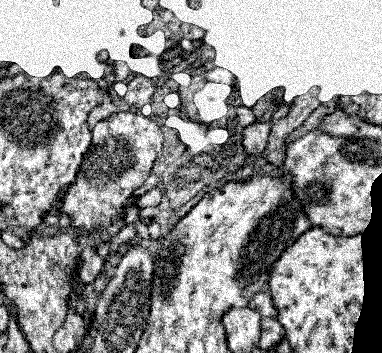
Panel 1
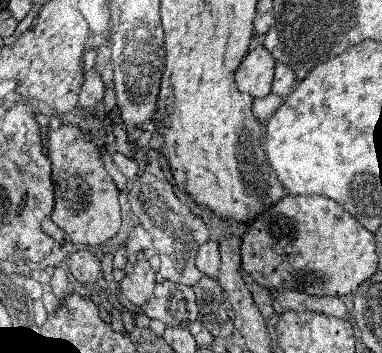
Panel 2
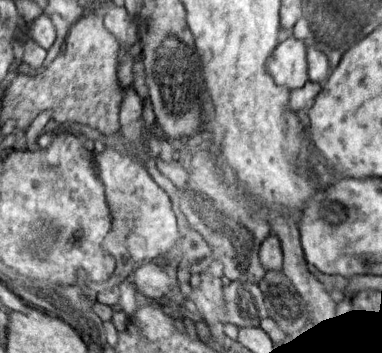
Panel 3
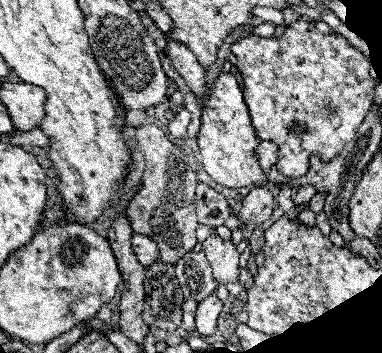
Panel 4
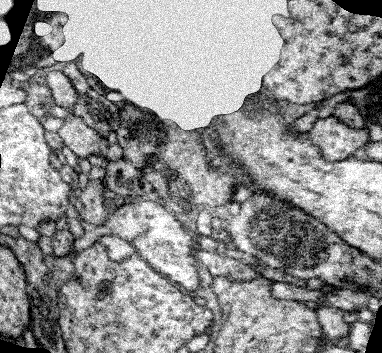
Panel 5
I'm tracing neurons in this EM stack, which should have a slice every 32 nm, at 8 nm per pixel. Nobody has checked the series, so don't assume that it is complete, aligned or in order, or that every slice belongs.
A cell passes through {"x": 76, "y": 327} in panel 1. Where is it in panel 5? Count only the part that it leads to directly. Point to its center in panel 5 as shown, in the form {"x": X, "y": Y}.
{"x": 332, "y": 320}

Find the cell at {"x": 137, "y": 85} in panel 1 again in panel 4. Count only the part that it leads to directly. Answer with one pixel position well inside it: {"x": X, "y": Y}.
{"x": 257, "y": 207}

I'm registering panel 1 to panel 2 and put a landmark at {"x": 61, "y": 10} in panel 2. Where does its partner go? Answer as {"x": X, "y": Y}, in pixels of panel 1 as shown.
{"x": 37, "y": 329}

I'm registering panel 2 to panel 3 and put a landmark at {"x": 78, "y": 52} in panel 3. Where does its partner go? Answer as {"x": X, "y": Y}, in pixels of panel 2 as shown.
{"x": 48, "y": 29}

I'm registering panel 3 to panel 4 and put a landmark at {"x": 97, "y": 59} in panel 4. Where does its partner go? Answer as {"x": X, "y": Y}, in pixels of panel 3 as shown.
{"x": 202, "y": 67}

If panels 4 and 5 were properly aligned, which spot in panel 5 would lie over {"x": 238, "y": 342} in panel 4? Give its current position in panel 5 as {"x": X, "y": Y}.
{"x": 20, "y": 87}

